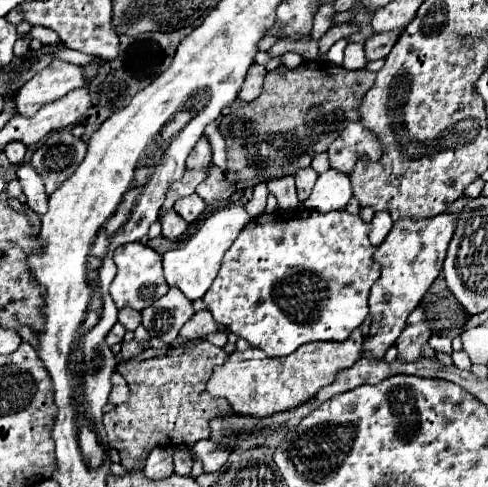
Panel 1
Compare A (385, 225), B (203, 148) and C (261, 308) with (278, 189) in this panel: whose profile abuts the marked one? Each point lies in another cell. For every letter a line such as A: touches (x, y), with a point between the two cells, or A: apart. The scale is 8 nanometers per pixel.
A: apart
B: apart
C: touches (287, 209)

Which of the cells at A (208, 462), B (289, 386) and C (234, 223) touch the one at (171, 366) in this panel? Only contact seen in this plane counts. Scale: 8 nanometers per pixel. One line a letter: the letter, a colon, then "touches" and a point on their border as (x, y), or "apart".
A: touches (200, 440)
B: touches (217, 396)
C: apart

